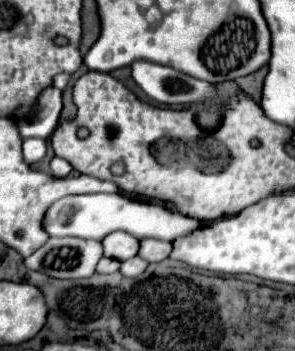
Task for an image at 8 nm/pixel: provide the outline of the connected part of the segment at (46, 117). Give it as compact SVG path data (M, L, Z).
M47 86L43 94L39 94L37 102L31 108L31 120L27 126L17 126L21 138L49 138L51 132L55 130L59 116L61 116L61 90L55 86Z

